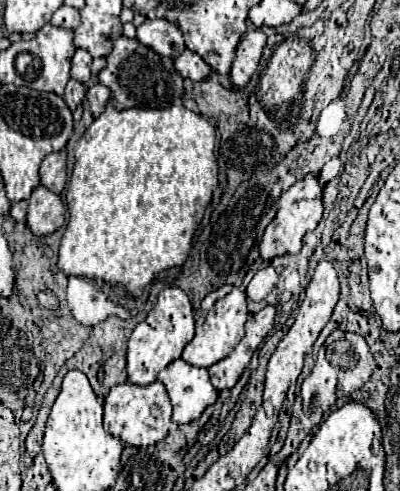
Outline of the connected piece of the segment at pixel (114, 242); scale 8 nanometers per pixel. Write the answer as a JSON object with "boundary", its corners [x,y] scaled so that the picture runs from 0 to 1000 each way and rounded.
{"boundary":[[[273,210],[263,218],[263,226],[248,238],[238,238],[238,246],[218,259],[218,267],[208,271],[208,279],[193,287],[193,299],[188,299],[188,340],[183,340],[183,356],[178,356],[178,369],[173,369],[173,381],[163,393],[168,426],[173,426],[173,454],[168,454],[163,479],[153,487],[143,544],[163,560],[258,568],[263,576],[278,576],[278,580],[303,576],[323,589],[323,597],[333,605],[348,605],[358,597],[363,580],[388,568],[388,556],[403,556],[428,544],[453,544],[473,519],[483,475],[498,462],[518,418],[528,413],[533,385],[543,381],[543,324],[538,324],[533,308],[538,308],[538,259],[518,242],[508,242],[503,234],[493,234],[488,226],[478,226],[458,214],[428,214],[428,218],[408,218],[408,222],[333,218],[333,222],[293,226]]]}

